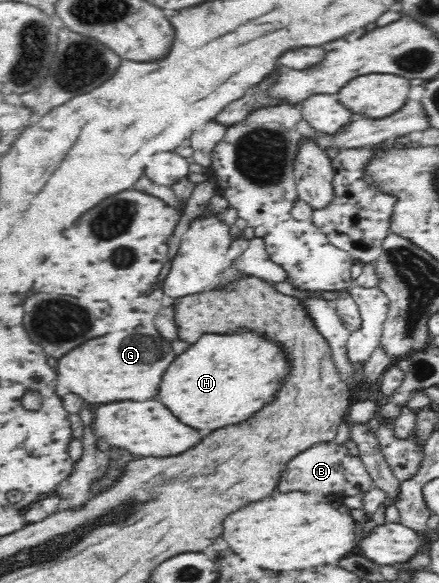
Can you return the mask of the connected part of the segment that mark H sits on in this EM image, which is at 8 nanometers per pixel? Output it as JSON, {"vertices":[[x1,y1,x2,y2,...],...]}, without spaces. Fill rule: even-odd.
{"vertices":[[241,327,233,332,206,332,166,369,158,397,170,411,174,411,174,415,178,415,178,419,182,419,182,423,196,429,216,431,226,425,248,421,254,413,269,406,292,376,292,371,286,346,256,330]]}

